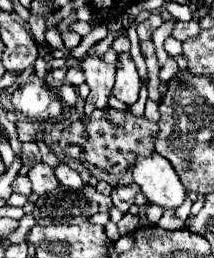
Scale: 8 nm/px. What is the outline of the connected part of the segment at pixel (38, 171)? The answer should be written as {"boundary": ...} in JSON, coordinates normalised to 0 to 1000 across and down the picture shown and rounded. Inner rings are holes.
{"boundary":[[[178,632],[140,655],[131,671],[140,702],[150,702],[150,740],[178,748],[178,756],[206,756],[206,748],[234,748],[252,733],[280,725],[280,702],[252,686],[252,663],[243,647],[206,640],[206,632]]]}

